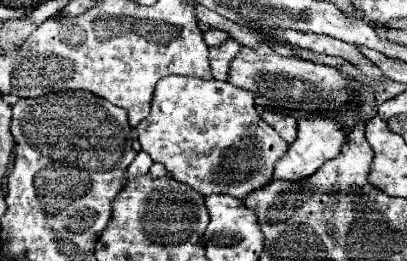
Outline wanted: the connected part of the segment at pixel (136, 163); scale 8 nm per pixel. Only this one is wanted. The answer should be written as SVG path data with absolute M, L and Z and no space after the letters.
M140 151L136 155L136 159L130 163L130 167L126 169L126 173L124 173L126 183L132 181L132 179L136 179L136 177L140 177L140 175L146 175L148 169L150 169L150 165L152 165L152 159L144 151Z

